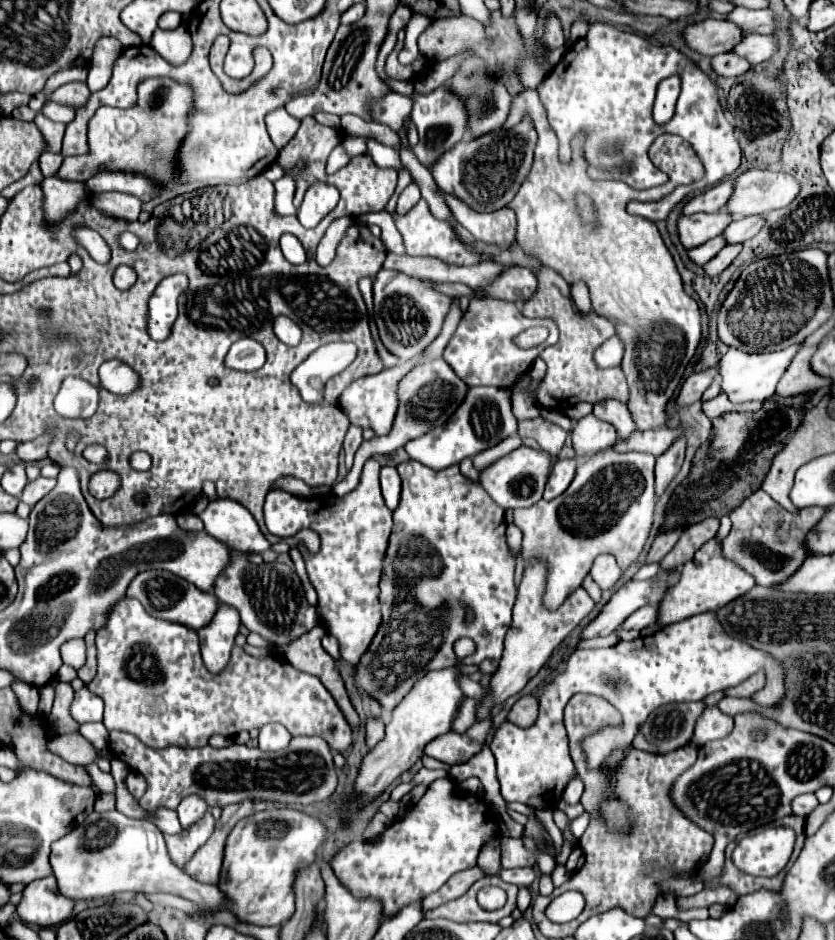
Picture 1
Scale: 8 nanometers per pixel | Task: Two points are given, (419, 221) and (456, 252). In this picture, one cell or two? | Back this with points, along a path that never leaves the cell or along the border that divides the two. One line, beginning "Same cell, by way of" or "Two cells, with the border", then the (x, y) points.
Same cell, by way of (433, 239)

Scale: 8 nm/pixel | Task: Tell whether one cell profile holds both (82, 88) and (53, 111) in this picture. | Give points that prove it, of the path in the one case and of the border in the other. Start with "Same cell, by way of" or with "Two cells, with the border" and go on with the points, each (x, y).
Two cells, with the border (48, 100), (52, 100), (53, 102), (71, 107), (76, 112)

